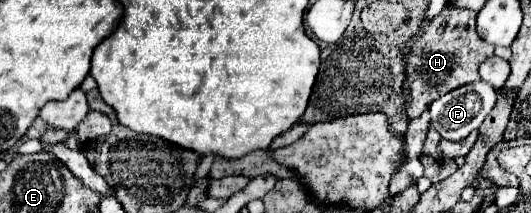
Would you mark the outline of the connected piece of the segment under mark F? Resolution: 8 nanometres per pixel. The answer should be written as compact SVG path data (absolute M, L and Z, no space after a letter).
M477 81L477 83L469 83L463 85L455 91L449 91L447 95L443 95L441 99L437 99L431 107L431 125L439 131L439 135L443 139L449 141L461 141L465 139L465 135L469 135L473 129L479 129L481 123L485 121L485 117L489 115L489 111L495 107L495 99L497 99L497 91L493 87L489 87L489 83Z

